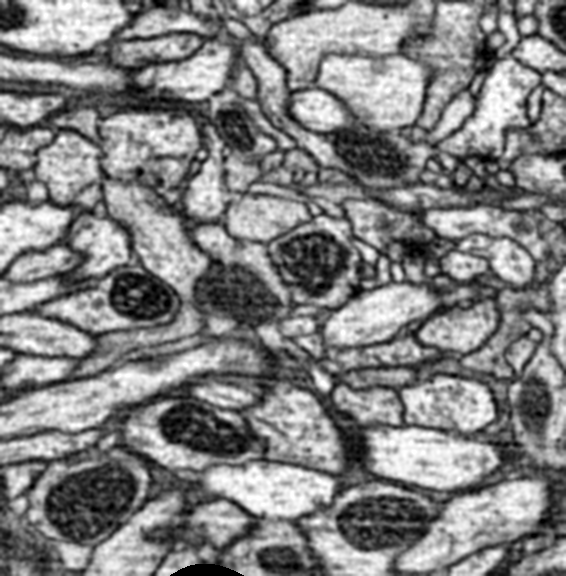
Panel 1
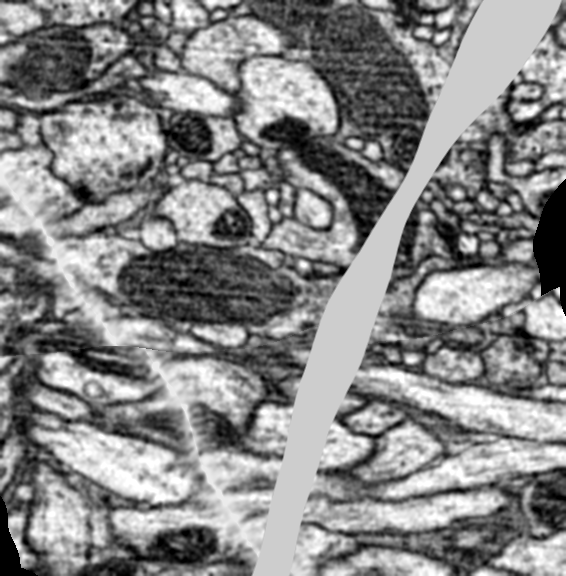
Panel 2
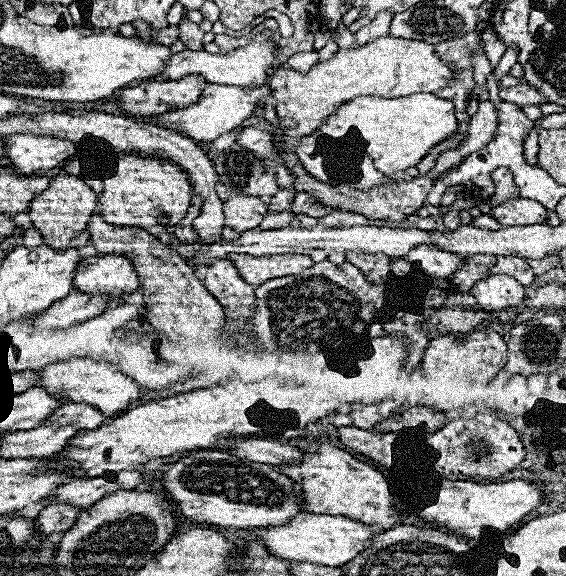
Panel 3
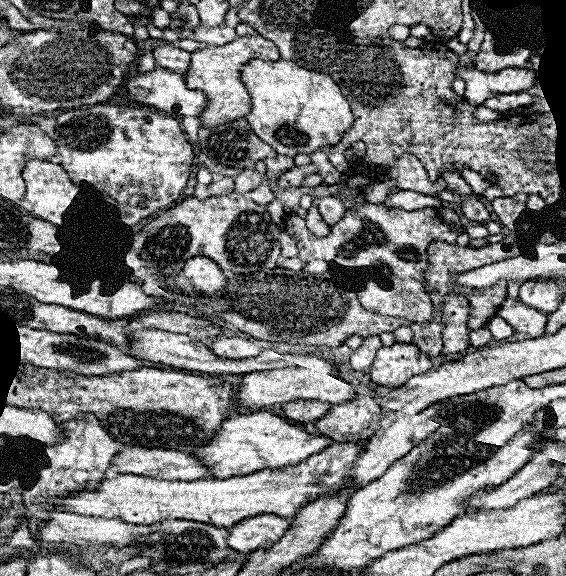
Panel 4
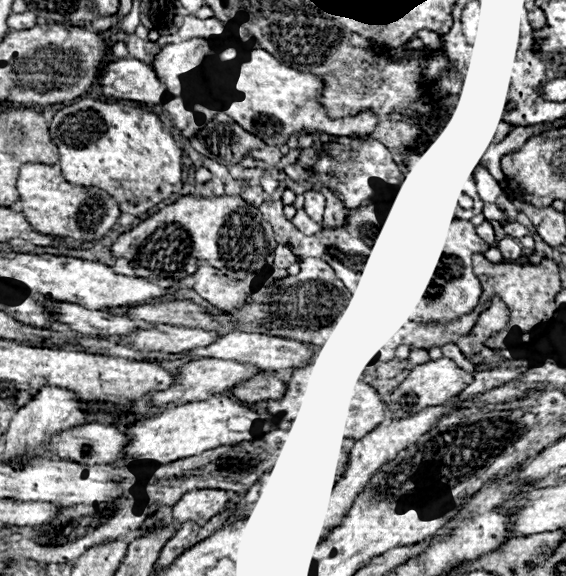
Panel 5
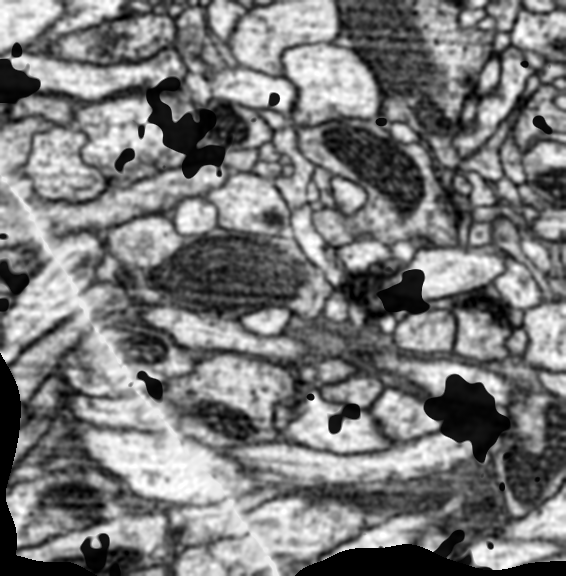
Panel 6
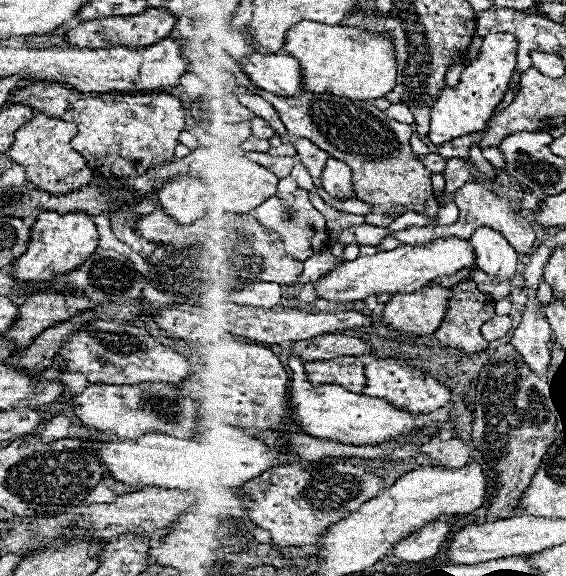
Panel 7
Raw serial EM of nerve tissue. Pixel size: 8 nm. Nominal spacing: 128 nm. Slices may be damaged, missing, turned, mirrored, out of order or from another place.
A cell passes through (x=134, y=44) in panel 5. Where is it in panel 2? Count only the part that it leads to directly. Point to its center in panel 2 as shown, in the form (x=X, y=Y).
(x=166, y=60)

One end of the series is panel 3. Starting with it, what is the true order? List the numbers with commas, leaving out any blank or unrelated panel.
3, 1, 7, 6, 2, 4, 5

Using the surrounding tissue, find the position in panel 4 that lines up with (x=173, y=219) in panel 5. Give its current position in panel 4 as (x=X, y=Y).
(x=173, y=218)

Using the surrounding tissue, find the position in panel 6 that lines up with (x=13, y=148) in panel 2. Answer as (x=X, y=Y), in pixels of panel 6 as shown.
(x=45, y=136)

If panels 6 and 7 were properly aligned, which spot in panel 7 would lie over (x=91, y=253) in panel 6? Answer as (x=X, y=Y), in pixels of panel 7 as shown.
(x=74, y=245)

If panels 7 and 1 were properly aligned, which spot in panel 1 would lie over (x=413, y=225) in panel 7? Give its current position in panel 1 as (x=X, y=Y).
(x=438, y=252)

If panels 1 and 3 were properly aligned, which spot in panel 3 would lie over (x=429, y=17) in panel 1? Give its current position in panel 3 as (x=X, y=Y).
(x=421, y=59)

